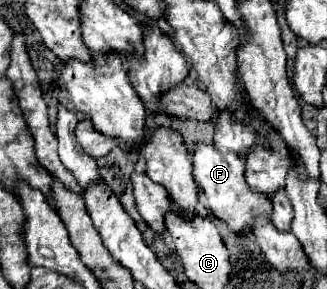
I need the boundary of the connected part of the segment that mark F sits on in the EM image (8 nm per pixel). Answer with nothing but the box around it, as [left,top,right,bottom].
[191,144,271,234]

